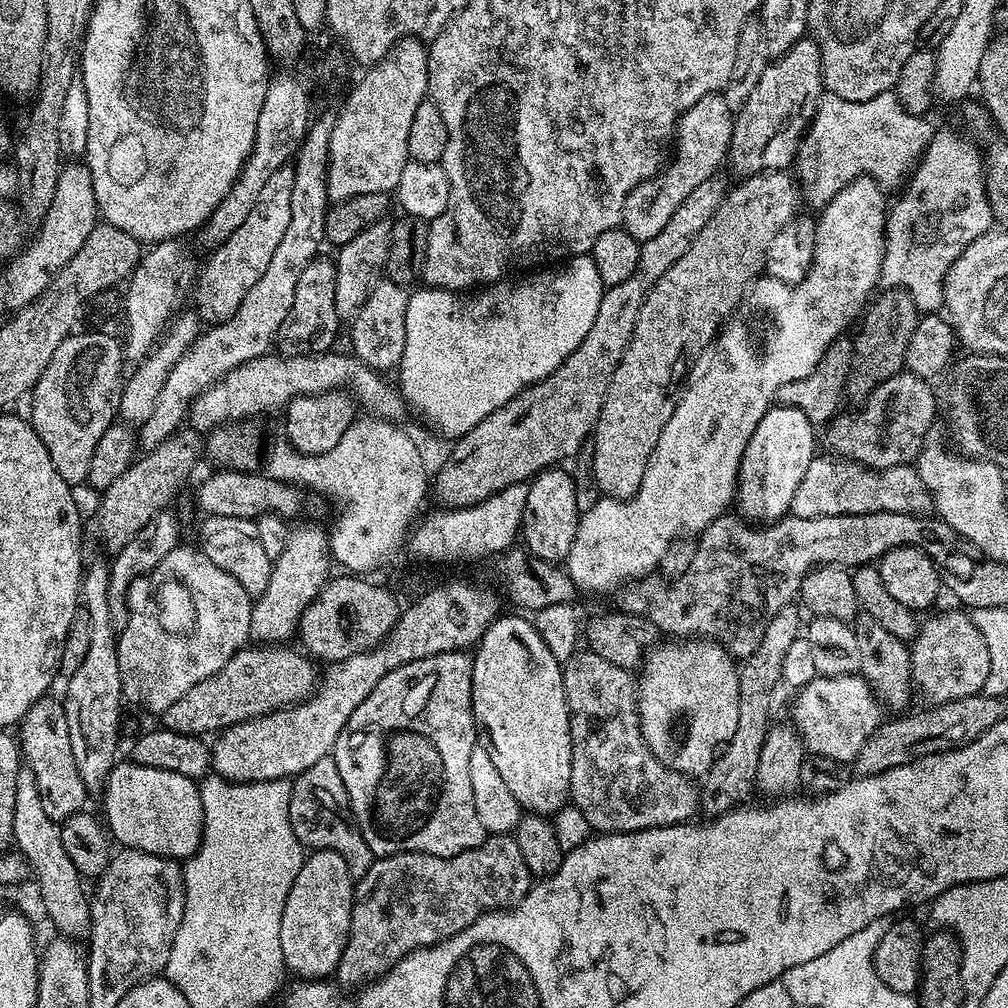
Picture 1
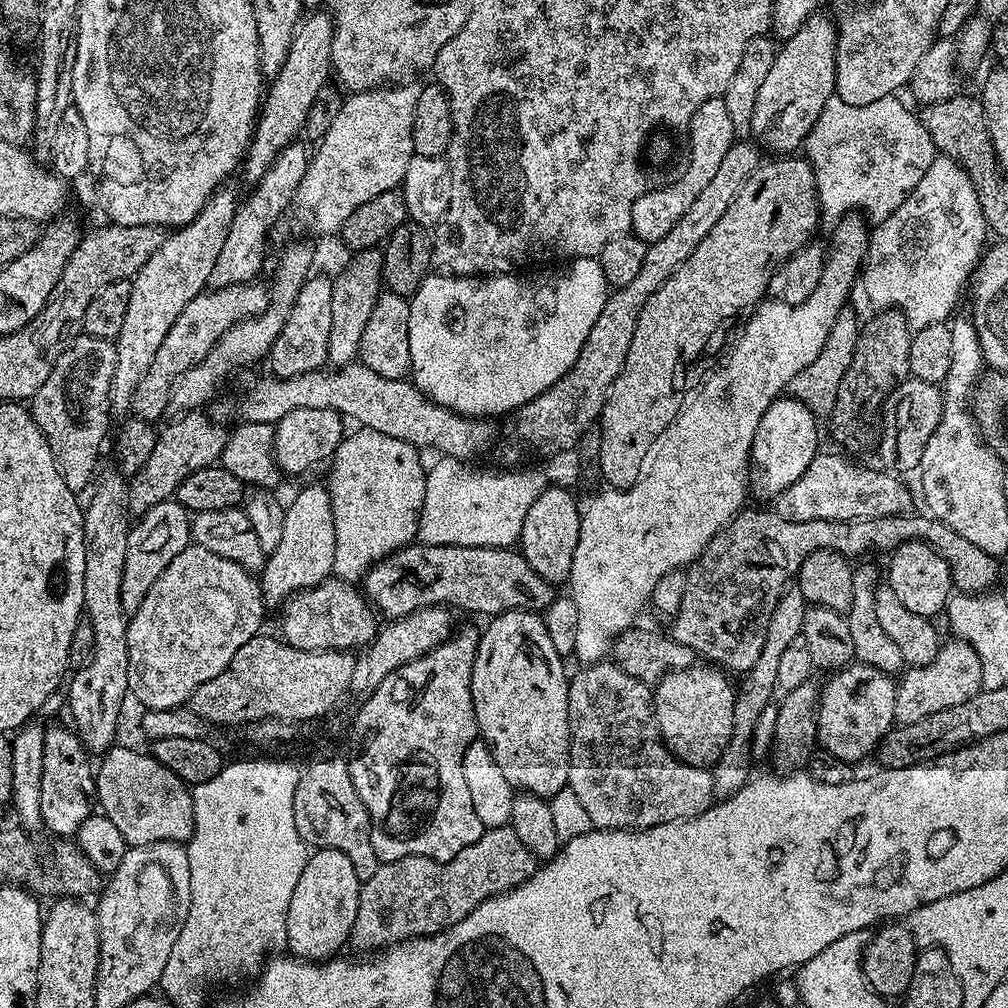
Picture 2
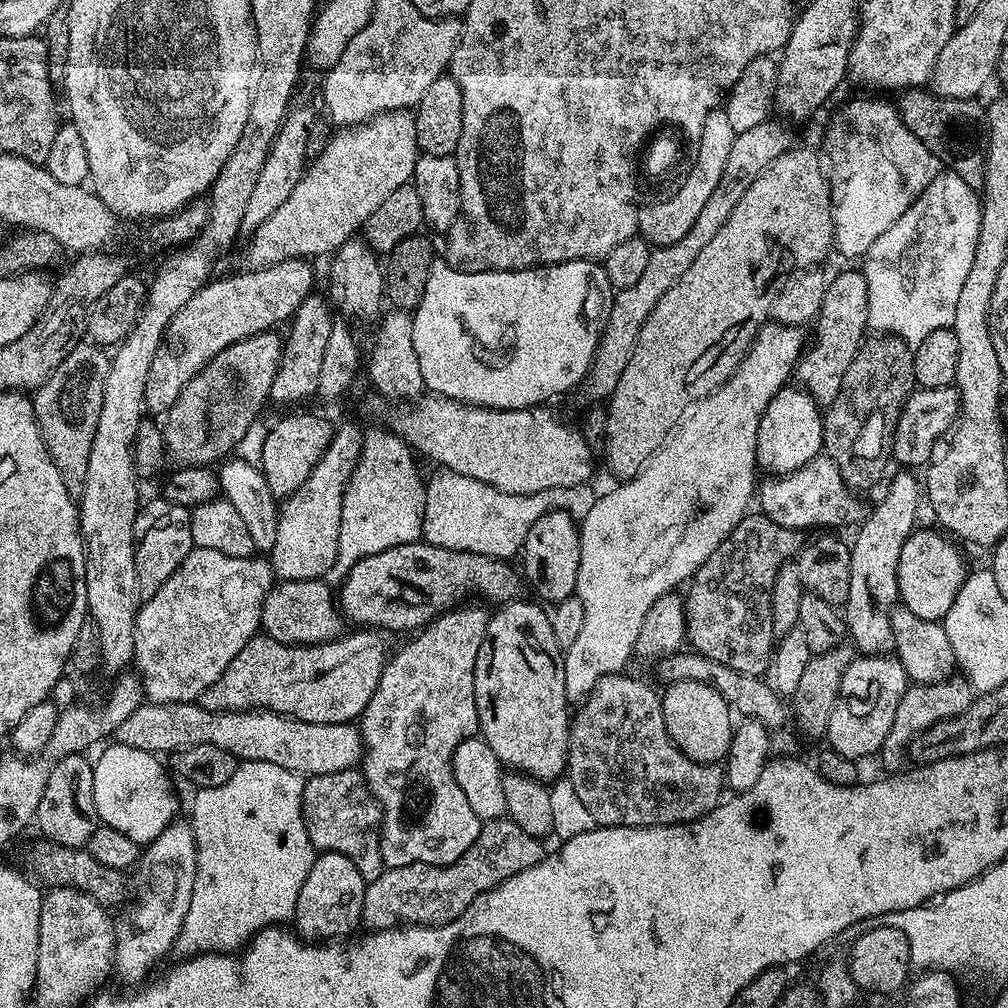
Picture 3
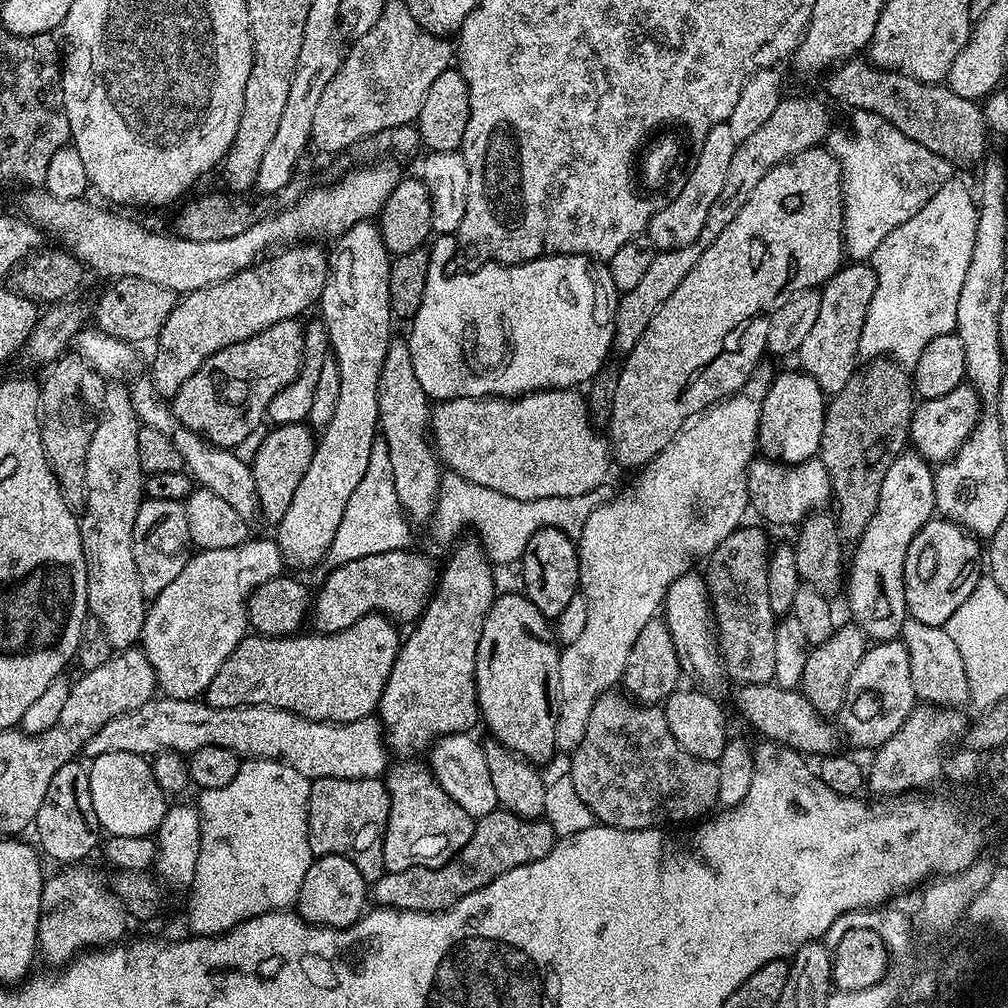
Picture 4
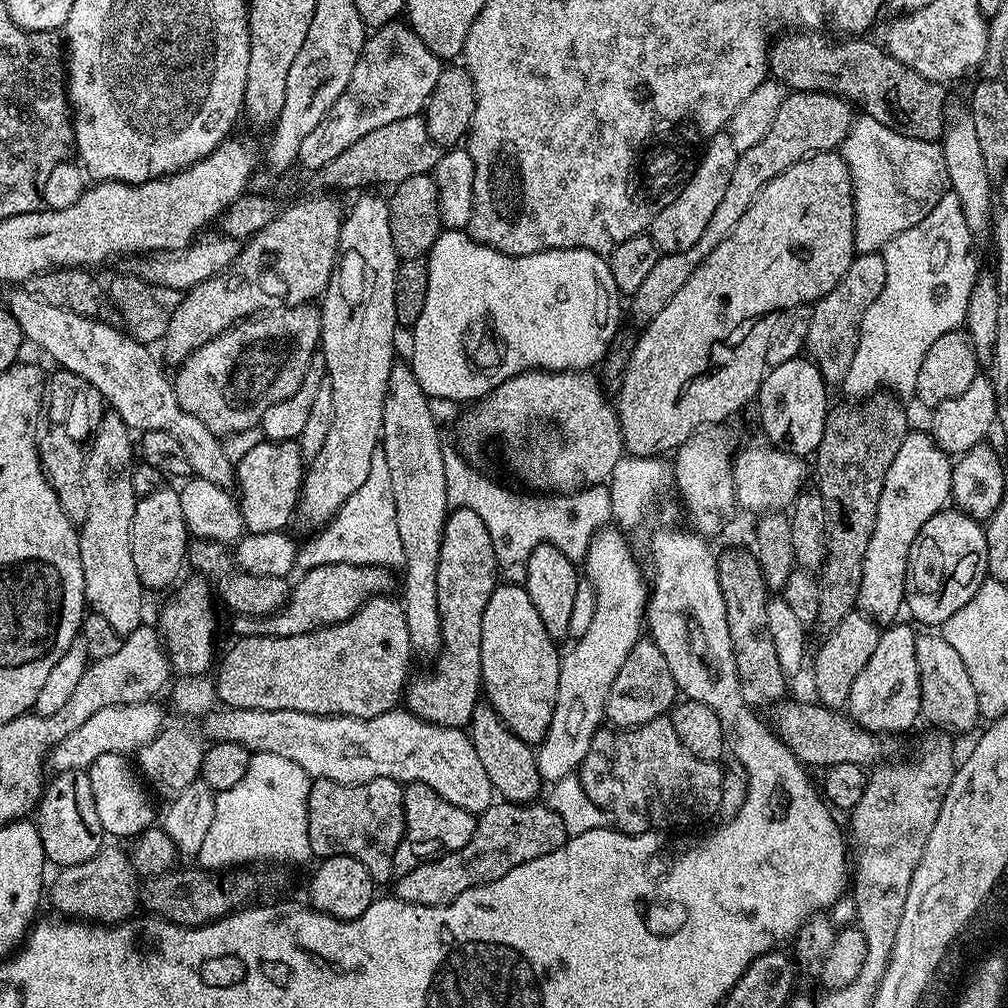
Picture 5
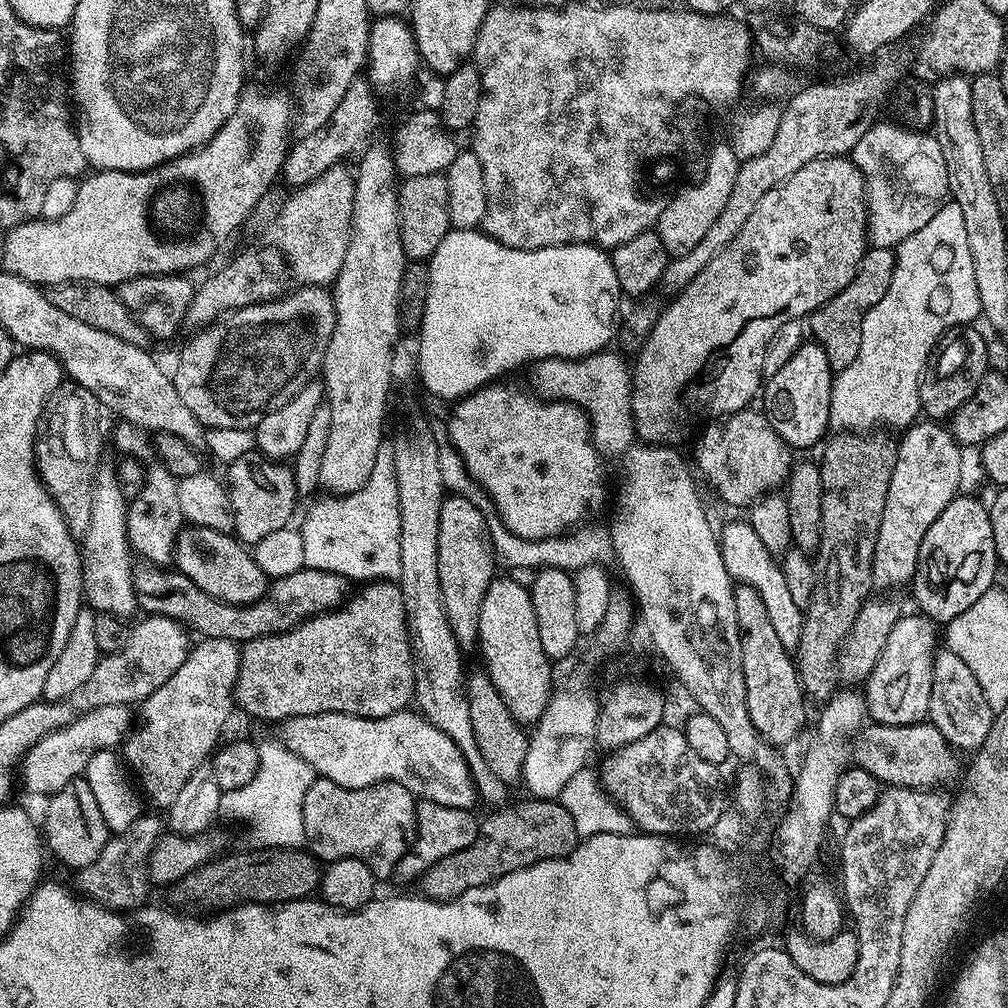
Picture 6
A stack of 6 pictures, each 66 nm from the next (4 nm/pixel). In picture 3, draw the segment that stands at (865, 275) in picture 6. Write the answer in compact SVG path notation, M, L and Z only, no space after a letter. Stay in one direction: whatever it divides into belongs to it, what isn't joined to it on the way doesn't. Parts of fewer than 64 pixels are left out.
M863 271L840 272L828 280L828 289L822 298L820 314L815 321L816 333L810 336L810 343L805 347L796 362L794 376L799 387L810 394L814 403L821 409L828 408L834 398L838 398L838 390L842 390L842 378L854 362L854 354L858 354L860 345L866 339L868 326L868 287Z

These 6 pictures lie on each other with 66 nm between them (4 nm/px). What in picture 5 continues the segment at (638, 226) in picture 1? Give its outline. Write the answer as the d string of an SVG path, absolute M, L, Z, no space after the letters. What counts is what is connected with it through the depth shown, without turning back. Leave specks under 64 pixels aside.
M727 130L717 132L707 141L700 165L694 170L690 182L686 182L682 194L678 194L678 198L674 198L674 202L670 202L666 210L662 210L658 218L654 218L650 235L661 253L690 250L690 246L694 246L694 242L702 238L718 202L722 202L722 197L726 195L726 186L730 186L730 178L734 174L734 166L738 166L740 153L734 150L734 142L730 142Z

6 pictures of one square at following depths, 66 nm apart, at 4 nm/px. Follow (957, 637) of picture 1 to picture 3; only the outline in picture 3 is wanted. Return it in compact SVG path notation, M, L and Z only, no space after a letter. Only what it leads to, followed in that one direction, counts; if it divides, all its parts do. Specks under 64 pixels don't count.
M960 674L953 675L938 684L912 684L902 694L902 702L898 702L898 710L894 714L894 726L890 726L890 734L886 734L886 742L879 750L878 759L888 767L888 770L903 769L906 764L908 743L930 726L965 712L972 705L973 699L972 685Z

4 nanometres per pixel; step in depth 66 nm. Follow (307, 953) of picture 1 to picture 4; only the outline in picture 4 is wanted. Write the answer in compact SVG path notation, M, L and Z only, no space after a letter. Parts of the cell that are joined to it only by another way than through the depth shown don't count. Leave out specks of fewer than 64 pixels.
M321 856L313 859L310 870L306 870L294 908L307 924L317 924L323 928L348 928L364 915L364 899L367 901L369 896L369 885L364 883L362 874L358 874L358 866L354 866L354 862L341 856Z

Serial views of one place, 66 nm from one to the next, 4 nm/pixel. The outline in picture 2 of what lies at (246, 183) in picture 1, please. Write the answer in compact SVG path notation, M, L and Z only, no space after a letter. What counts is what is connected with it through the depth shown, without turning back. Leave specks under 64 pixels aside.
M324 10L313 11L301 19L286 62L271 81L269 92L267 89L263 97L256 126L252 130L252 138L242 161L242 172L244 170L244 180L248 186L259 183L266 170L270 170L270 166L278 158L278 154L282 154L282 150L286 150L286 146L303 133L310 106L314 106L314 98L318 98L318 90L322 90L322 86L330 80L333 29L333 17Z

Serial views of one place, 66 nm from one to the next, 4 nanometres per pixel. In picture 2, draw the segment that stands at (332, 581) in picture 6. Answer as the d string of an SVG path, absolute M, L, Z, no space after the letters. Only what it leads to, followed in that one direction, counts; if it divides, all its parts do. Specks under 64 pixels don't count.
M413 542L383 556L365 574L362 591L381 617L398 620L419 608L451 606L481 612L484 618L504 612L543 613L558 592L512 548L486 546L434 546Z

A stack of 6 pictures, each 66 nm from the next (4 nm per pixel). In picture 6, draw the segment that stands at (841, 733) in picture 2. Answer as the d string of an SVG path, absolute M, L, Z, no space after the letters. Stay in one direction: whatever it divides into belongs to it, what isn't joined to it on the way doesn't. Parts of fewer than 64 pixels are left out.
M923 614L901 615L886 638L886 646L879 656L874 670L862 684L862 695L867 715L875 723L890 726L922 724L928 720L930 710L930 686L932 663L938 651L936 631L938 625Z

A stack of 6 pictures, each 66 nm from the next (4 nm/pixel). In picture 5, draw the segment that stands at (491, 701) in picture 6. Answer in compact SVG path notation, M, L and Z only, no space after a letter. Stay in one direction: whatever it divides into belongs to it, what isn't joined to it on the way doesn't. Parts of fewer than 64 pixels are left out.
M481 702L476 705L470 735L474 750L478 750L478 759L482 761L495 795L501 801L509 804L531 804L541 799L542 781L533 745L522 742L518 734L511 732L491 704Z

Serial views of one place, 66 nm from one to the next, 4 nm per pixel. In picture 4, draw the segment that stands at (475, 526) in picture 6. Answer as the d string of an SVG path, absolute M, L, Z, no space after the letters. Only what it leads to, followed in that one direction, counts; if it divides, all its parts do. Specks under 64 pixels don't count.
M479 543L462 545L449 558L448 565L445 568L443 565L438 576L438 587L433 591L428 607L424 609L420 619L415 621L411 629L413 632L406 636L400 645L400 653L380 699L378 719L386 729L393 753L416 752L424 747L427 749L441 736L468 734L473 731L472 727L478 724L480 707L476 701L476 655L486 614L496 601L497 595L492 564Z

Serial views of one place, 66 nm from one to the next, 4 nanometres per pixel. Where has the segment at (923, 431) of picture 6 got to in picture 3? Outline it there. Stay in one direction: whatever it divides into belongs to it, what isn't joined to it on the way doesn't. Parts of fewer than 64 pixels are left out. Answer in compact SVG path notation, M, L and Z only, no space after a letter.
M911 471L900 473L888 484L888 493L881 498L876 509L855 529L856 541L851 541L850 594L842 606L846 636L857 653L879 656L894 649L894 630L890 630L890 614L897 603L898 554L906 538L912 535L916 524L916 511L922 508L922 484Z

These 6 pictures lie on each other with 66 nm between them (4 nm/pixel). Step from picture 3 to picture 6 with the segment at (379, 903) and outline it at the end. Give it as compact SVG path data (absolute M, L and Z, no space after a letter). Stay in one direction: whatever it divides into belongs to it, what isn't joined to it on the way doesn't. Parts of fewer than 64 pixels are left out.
M524 798L521 804L511 804L489 811L492 813L485 820L479 821L480 832L474 838L474 842L470 842L470 846L466 846L466 850L458 850L446 858L442 858L422 873L418 880L421 888L419 891L427 899L457 900L459 896L466 894L466 890L474 890L492 884L498 878L502 878L519 868L529 868L531 864L537 864L550 858L569 856L575 850L576 845L580 843L582 838L576 833L574 818L570 818L570 810L566 810L566 806L562 806L559 799Z

